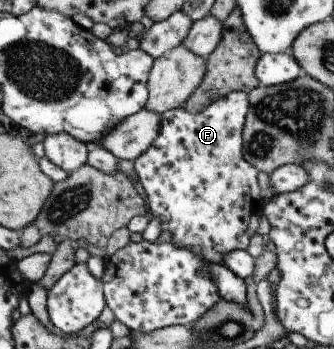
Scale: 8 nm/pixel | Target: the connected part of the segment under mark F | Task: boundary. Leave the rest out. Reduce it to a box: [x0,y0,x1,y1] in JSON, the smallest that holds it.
[135,91,266,266]

